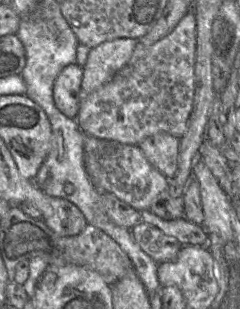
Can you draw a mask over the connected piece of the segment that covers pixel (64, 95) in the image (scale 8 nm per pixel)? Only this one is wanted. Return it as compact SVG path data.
M70 64L59 73L53 85L55 106L65 116L75 120L80 109L82 77L83 67Z

